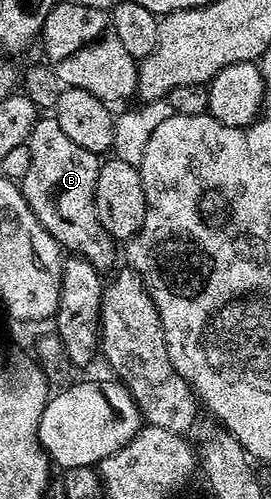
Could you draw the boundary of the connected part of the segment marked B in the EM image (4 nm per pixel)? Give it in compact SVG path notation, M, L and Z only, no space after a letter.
M54 117L37 119L27 144L31 160L22 180L22 190L30 209L65 252L88 259L101 273L111 272L117 266L118 243L102 229L96 212L96 182L101 160L92 151L82 149L82 145L74 145Z

